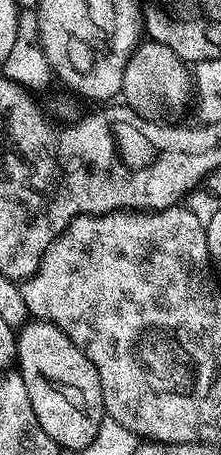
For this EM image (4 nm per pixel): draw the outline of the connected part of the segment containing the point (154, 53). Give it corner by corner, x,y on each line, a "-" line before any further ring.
143,40
136,45
130,60
125,64
121,98
133,112
150,122
174,123
193,102
193,74
173,48
160,42

